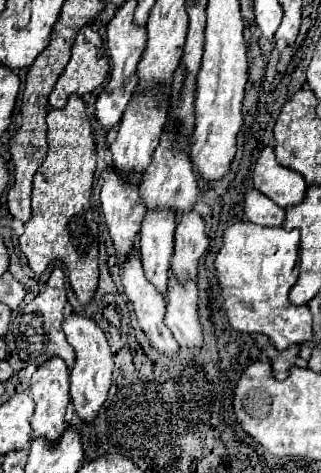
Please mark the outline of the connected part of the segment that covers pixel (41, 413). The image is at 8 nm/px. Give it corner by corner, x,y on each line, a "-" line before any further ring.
61,357
47,359
31,377
35,413
31,419
33,437
57,441
65,431
65,407
69,403
69,369

